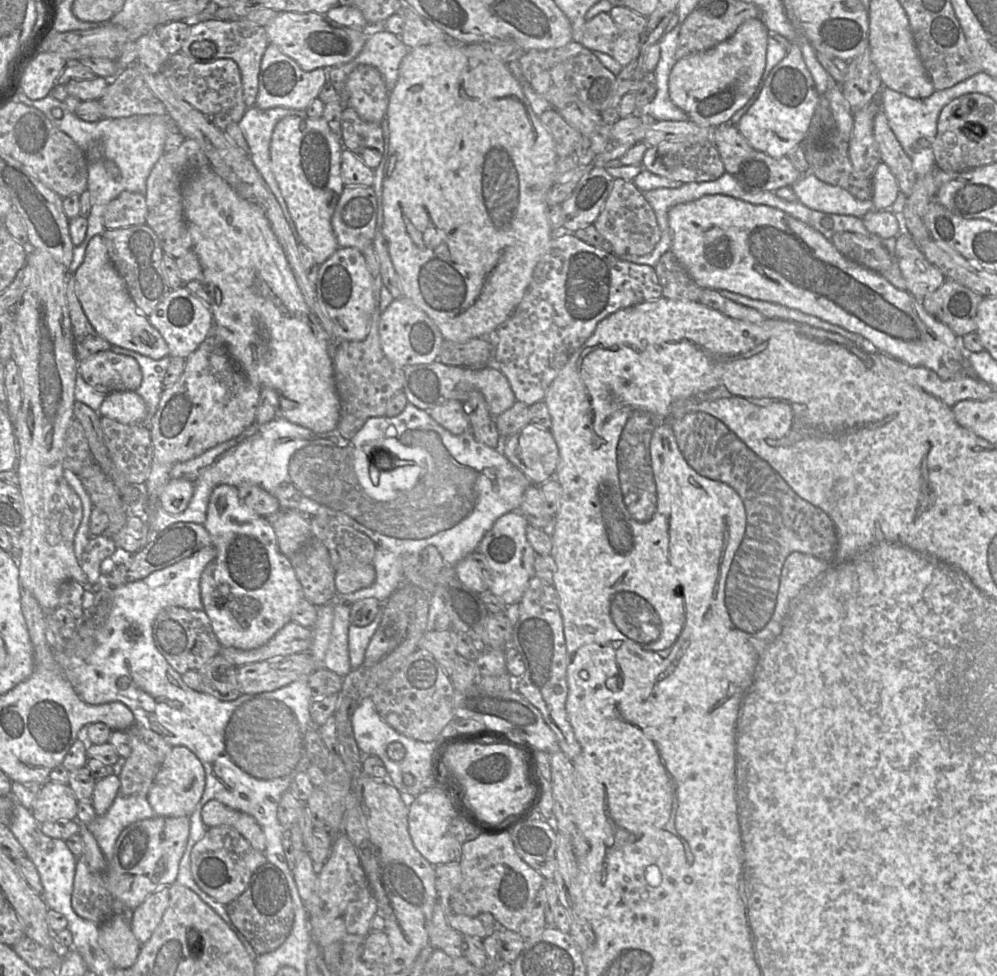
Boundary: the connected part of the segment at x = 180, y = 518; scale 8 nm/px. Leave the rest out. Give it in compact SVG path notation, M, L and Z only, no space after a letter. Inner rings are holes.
M407 404L405 409L397 416L383 416L368 419L363 425L363 427L351 440L347 440L346 438L344 438L337 428L328 432L317 433L308 428L289 422L288 420L279 416L265 423L254 423L238 436L233 437L225 442L222 442L185 462L175 464L169 472L169 478L182 478L192 482L192 484L194 485L194 495L186 510L176 515L171 515L167 513L158 503L158 501L151 501L149 516L149 527L151 529L151 532L161 531L175 523L195 523L203 525L207 518L210 496L217 486L229 485L238 487L242 483L251 483L260 486L261 488L269 492L271 495L276 497L279 501L281 510L297 510L305 513L311 518L328 517L343 525L350 526L366 534L375 543L375 556L371 563L376 573L374 583L368 588L363 588L350 594L336 595L332 598L332 600L327 603L334 604L334 612L329 645L326 650L325 656L322 657L323 653L318 653L319 650L318 648L316 648L316 646L311 646L309 650L309 654L315 661L318 668L323 666L324 668L338 674L341 677L344 677L353 670L349 659L348 649L348 630L351 626L350 611L352 605L359 600L367 598L376 599L380 603L385 602L405 582L402 566L402 559L405 554L418 553L428 546L434 546L439 551L443 561L446 564L455 566L464 557L466 557L468 554L477 549L477 546L483 536L488 530L491 529L494 522L500 516L508 512L519 511L524 492L531 484L528 478L519 469L512 465L509 460L504 456L504 454L501 452L501 447L495 449L477 441L470 430L460 435L454 435L448 430L446 430L444 427L442 427L440 424L438 424L430 416L429 412L421 410L412 404Z

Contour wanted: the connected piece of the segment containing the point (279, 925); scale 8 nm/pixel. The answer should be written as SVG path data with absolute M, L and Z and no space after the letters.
M266 862L254 871L245 891L226 905L226 912L257 954L265 954L275 951L285 942L292 930L297 906L302 904L293 873L284 873Z

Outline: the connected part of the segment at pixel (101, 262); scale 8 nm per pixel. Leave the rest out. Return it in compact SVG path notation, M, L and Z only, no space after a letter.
M100 237L89 239L82 264L73 273L75 293L94 330L113 346L120 346L153 359L169 357L169 347L162 335L139 311L124 281L116 274Z

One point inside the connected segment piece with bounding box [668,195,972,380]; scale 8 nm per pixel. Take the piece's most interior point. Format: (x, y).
(760, 252)

